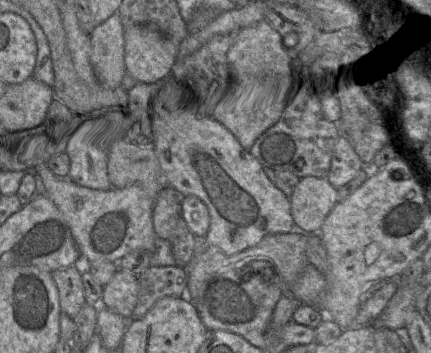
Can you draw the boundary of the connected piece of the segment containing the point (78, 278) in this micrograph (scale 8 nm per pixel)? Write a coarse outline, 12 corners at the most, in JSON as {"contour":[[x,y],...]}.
{"contour":[[80,260],[52,273],[61,312],[86,304]]}

